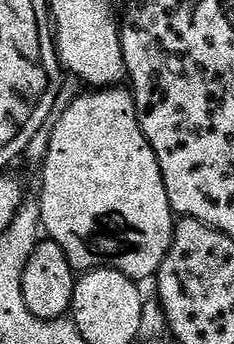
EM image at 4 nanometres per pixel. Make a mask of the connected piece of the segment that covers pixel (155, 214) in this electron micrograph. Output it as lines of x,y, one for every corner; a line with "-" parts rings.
124,89
83,91
87,93
76,101
66,102
65,115
61,115
61,123
53,127
47,158
41,163
43,190
37,194
37,200
44,234
65,251
65,259
69,259
72,269
116,269
131,281
144,283
158,274
165,255
169,255
177,215
171,209
169,195
165,195
165,179
157,155
141,131
135,98

